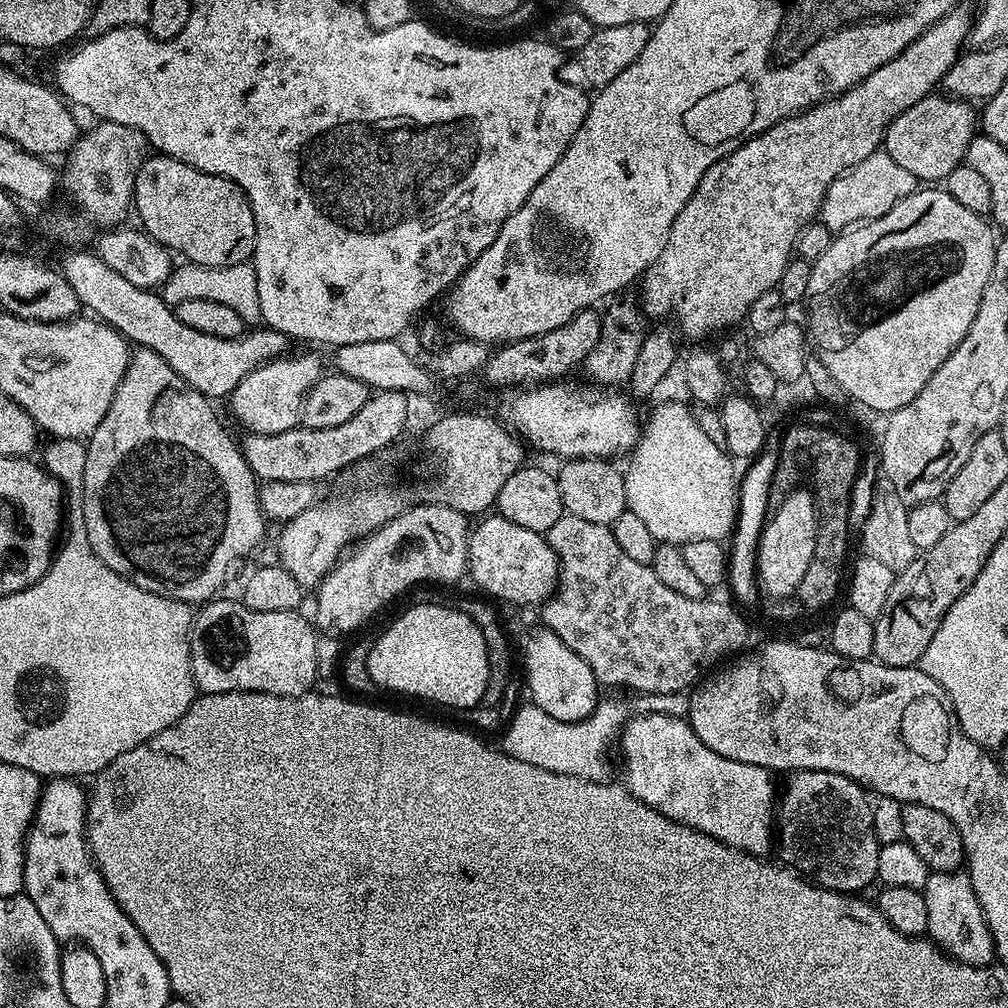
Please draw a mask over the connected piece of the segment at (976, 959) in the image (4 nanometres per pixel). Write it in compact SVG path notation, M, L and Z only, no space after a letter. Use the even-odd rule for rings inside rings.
M967 871L932 872L922 891L928 919L927 935L932 943L953 960L977 966L991 965L994 960L992 932L978 902L978 894L974 894L974 886Z

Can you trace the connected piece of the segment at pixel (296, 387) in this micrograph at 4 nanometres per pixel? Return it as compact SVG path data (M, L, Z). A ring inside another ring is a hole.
M312 352L292 355L285 354L279 360L272 360L254 369L233 390L230 397L232 412L236 415L237 422L245 428L245 433L278 434L301 423L308 389L319 382L321 376L325 375L326 368L320 365L319 358Z

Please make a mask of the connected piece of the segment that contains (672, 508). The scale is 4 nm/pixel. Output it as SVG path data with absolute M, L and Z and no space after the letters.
M668 400L660 404L645 419L635 448L630 453L628 468L624 472L627 511L638 514L642 523L654 534L657 542L679 544L692 540L727 541L733 534L737 516L738 472L732 469L733 461L725 449L714 446L702 431L702 426L692 417L689 405Z

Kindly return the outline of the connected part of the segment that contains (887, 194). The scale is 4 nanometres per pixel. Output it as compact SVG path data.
M878 150L870 154L870 158L862 158L853 168L848 168L826 190L826 194L820 203L818 213L819 223L825 224L834 234L839 234L861 222L882 218L902 198L917 191L918 181L910 170L898 166L890 154Z

